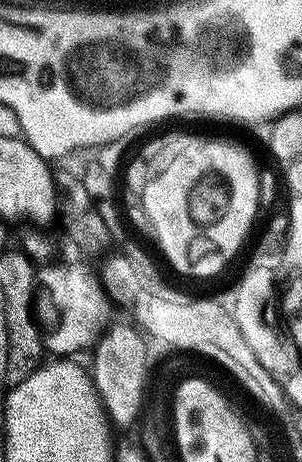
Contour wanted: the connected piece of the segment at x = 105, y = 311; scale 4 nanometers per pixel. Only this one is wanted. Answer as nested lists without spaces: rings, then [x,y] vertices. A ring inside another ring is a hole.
[[[79,264],[44,265],[41,270],[41,286],[49,286],[55,294],[55,302],[63,308],[63,324],[57,336],[51,338],[51,346],[55,348],[55,356],[65,356],[81,350],[92,349],[98,339],[110,325],[111,308],[110,297],[102,285],[100,277],[85,266]]]

